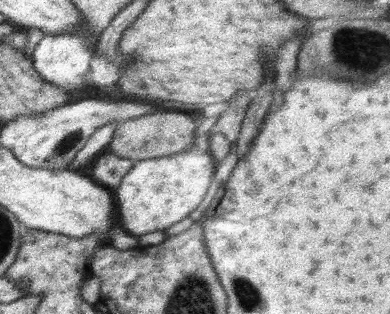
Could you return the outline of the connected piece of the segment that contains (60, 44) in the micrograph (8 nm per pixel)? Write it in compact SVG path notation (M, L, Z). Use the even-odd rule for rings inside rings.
M83 31L77 33L61 33L60 35L44 35L35 45L32 52L32 63L43 80L58 87L83 88L88 84L86 76L92 59L92 44Z

